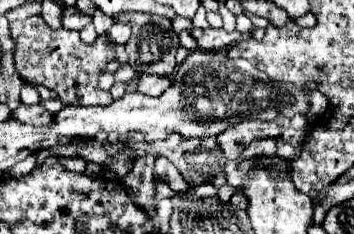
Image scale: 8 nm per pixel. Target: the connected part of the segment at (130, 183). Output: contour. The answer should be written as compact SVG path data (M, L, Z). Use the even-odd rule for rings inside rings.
M145 155L137 158L133 162L132 170L122 179L133 202L145 212L150 212L150 217L154 217L157 214L156 208L150 206L156 194L153 182L156 159L157 156L155 155ZM145 166L151 166L151 170L146 169Z

